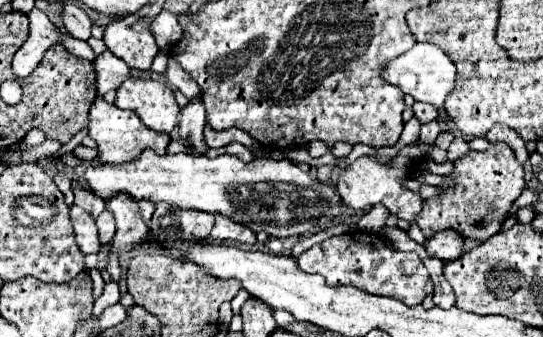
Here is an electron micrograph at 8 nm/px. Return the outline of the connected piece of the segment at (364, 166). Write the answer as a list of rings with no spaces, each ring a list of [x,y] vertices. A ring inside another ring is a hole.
[[[361,156],[347,170],[339,172],[337,192],[343,200],[343,204],[347,204],[353,210],[363,210],[367,206],[383,204],[393,216],[411,222],[411,220],[415,220],[415,216],[421,212],[421,206],[423,206],[423,200],[417,192],[405,190],[401,186],[401,182],[407,178],[411,166],[413,166],[413,162],[405,156],[395,156],[395,166],[389,166],[389,168],[383,164],[377,164],[375,160],[371,160],[367,156]]]

